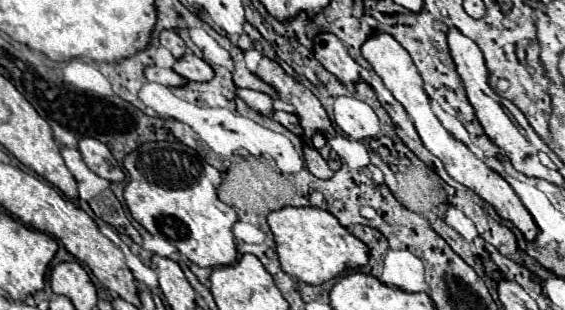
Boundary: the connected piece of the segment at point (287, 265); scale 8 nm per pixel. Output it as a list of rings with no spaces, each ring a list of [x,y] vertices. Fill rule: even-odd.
[[[286,206],[270,212],[268,224],[276,240],[282,270],[306,284],[324,284],[326,280],[344,274],[346,268],[360,268],[368,262],[370,248],[344,228],[328,210],[314,206]]]

